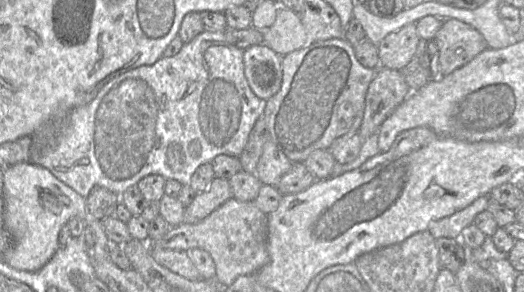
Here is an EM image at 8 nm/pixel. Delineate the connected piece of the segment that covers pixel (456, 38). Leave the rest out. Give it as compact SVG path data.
M454 18L443 20L433 41L439 52L440 76L464 66L488 47L478 30Z

